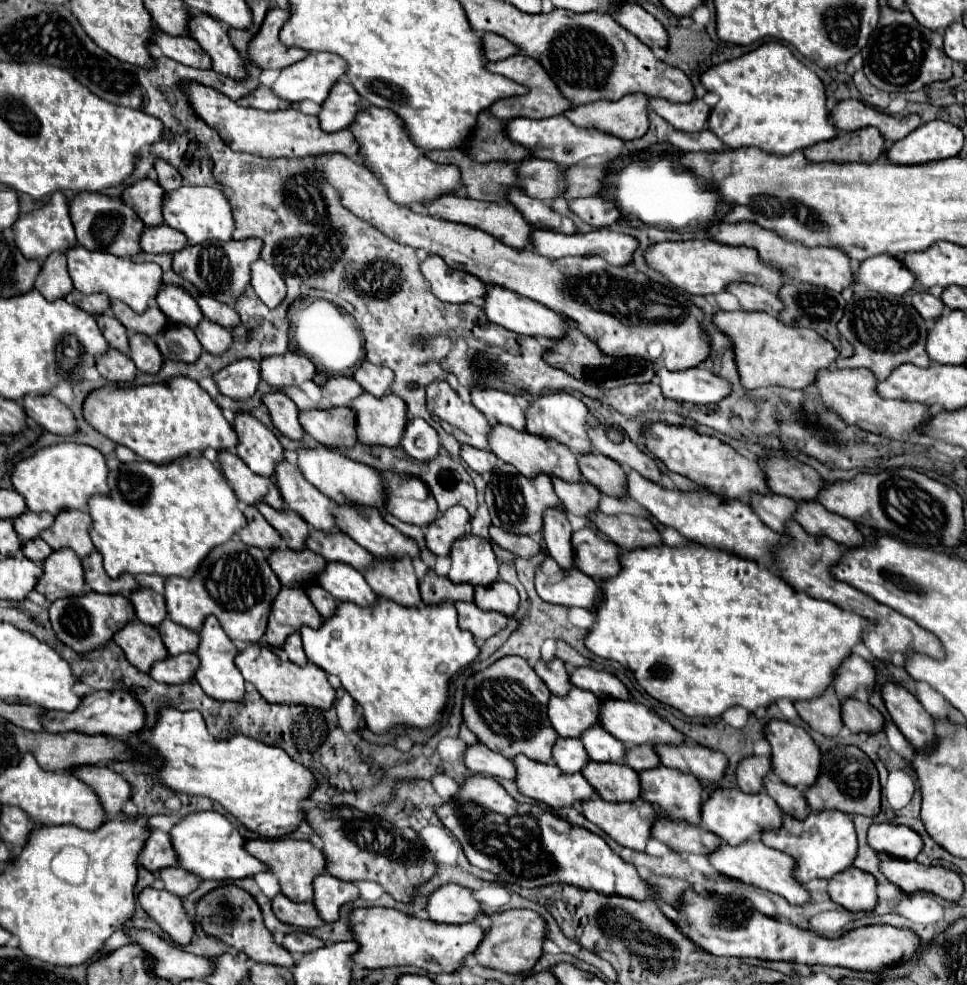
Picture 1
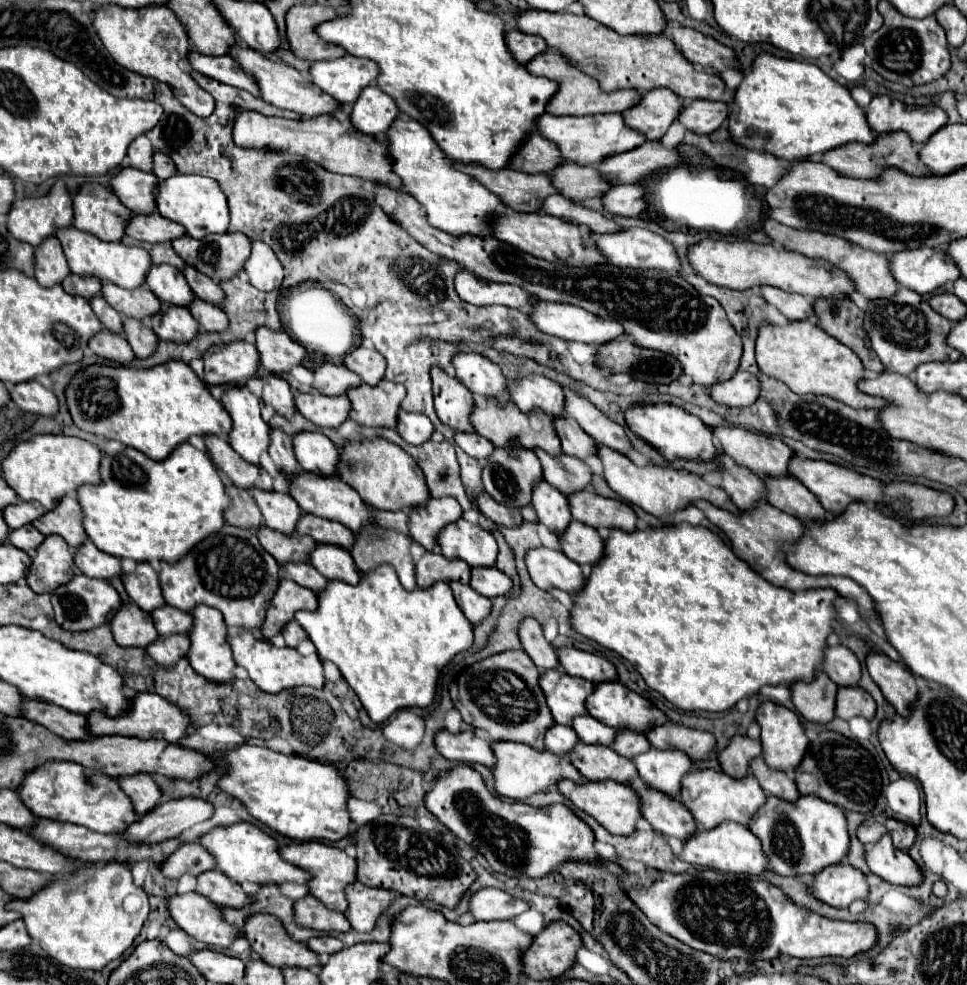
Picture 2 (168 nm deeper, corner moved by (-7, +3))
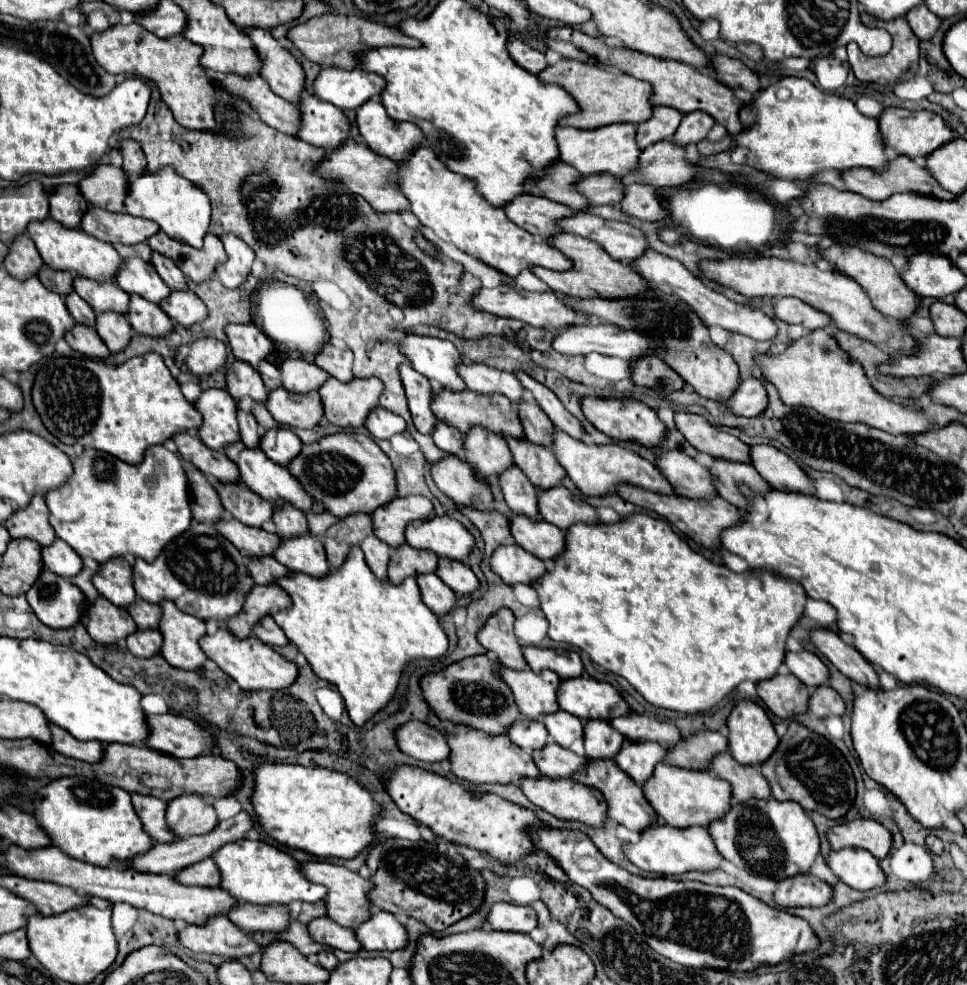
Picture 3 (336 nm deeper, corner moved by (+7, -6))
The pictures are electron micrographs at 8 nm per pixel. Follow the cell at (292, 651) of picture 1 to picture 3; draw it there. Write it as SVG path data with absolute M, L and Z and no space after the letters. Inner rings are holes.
M270 615L262 617L260 623L254 625L254 635L258 635L258 639L270 647L284 647L288 643L284 631L274 623L274 619Z

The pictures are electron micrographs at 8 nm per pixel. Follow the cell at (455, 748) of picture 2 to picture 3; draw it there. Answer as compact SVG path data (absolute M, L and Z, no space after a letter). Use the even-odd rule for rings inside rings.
M408 721L394 731L394 739L402 753L426 761L442 763L450 755L446 737L422 721Z

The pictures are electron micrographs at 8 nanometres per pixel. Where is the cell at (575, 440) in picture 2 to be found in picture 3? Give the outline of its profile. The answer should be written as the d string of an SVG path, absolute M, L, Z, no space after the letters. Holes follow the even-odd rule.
M522 399L516 403L516 407L520 413L522 427L524 427L524 437L530 443L550 447L554 427L552 427L552 421L546 417L546 413L536 405L536 401L534 399Z

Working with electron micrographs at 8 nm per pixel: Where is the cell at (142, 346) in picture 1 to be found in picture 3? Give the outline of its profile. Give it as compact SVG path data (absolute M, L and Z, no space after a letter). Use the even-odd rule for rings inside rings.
M122 313L98 315L96 331L100 339L106 343L106 347L110 349L110 353L124 349L124 345L128 345L132 337L132 325L128 325L128 319Z

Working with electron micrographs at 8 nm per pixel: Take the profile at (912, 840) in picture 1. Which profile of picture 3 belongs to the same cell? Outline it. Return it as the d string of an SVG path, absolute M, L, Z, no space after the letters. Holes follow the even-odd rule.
M854 819L836 823L834 829L828 829L826 839L830 847L860 847L870 851L876 859L884 859L892 847L892 835L876 819Z

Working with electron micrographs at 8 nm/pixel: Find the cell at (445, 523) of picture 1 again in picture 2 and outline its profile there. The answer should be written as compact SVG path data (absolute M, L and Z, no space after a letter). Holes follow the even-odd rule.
M432 498L426 506L410 510L408 518L414 540L426 550L434 550L438 546L438 532L462 518L462 506L454 498Z

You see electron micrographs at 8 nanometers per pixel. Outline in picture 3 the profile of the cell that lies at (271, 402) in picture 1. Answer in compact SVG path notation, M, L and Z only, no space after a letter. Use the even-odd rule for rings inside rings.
M234 361L232 367L226 369L226 383L228 383L226 387L228 393L236 399L242 399L248 395L254 401L264 403L268 397L268 391L260 379L260 373L244 361Z

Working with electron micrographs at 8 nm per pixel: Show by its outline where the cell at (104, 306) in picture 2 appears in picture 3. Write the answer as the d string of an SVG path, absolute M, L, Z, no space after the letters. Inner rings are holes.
M74 291L68 293L68 297L64 297L64 301L76 323L82 323L88 327L96 325L96 313L90 309L90 305L78 293L74 293Z

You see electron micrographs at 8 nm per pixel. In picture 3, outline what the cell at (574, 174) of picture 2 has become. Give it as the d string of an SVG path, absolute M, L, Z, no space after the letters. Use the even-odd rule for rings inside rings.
M588 175L576 183L576 189L592 205L616 205L624 197L624 183L614 175Z

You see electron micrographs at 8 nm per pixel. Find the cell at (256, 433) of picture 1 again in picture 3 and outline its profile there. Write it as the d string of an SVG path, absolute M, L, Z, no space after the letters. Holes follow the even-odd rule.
M206 389L194 401L194 407L202 413L202 425L198 429L200 439L214 451L222 451L224 445L240 439L236 421L236 401L226 389Z

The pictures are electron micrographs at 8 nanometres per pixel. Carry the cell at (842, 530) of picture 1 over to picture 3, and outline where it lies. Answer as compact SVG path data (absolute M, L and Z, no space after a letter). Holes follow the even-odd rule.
M714 459L712 467L710 467L710 475L712 475L716 493L722 499L726 499L728 503L742 507L742 509L746 507L746 501L744 501L744 497L740 497L740 491L738 491L740 483L750 487L754 493L766 493L772 489L750 463Z

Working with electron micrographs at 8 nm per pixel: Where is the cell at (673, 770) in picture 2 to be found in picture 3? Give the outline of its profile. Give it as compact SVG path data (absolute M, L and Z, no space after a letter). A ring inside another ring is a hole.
M624 741L620 755L614 757L624 773L628 773L636 785L642 785L654 771L656 763L664 761L664 747L652 741Z

